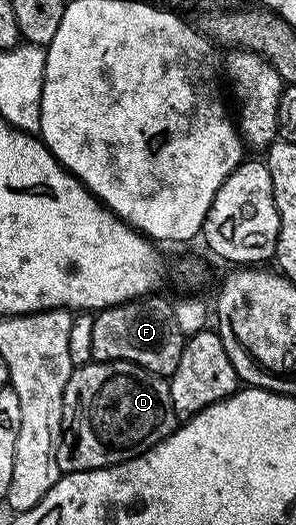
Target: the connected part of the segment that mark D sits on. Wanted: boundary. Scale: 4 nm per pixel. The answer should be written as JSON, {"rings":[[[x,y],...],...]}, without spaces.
{"rings":[[[129,361],[89,362],[72,370],[63,398],[63,436],[57,449],[60,472],[105,469],[145,453],[175,432],[177,416],[171,400],[171,384],[162,375],[141,369]]]}

